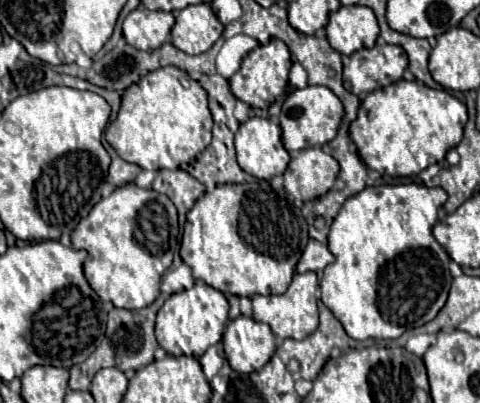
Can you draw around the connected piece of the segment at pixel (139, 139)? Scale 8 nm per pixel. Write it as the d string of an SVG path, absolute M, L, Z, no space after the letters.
M162 67L162 69L155 70L154 73L148 73L137 84L130 85L130 87L124 91L120 113L118 113L118 117L116 117L116 119L108 125L108 129L106 129L106 141L116 149L116 153L118 153L124 161L136 163L136 165L140 165L142 169L156 169L156 171L158 171L158 169L178 169L182 163L188 163L188 161L194 159L198 153L202 153L202 151L210 145L210 141L212 141L212 133L210 133L210 131L212 131L212 115L210 115L210 109L208 109L208 93L202 89L202 85L200 85L198 81L190 79L186 71L182 71L182 69L178 69L178 67Z

